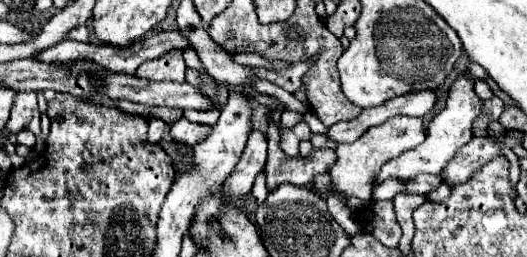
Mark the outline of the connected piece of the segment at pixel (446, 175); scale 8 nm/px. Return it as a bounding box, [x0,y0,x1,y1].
[440,137,500,187]

